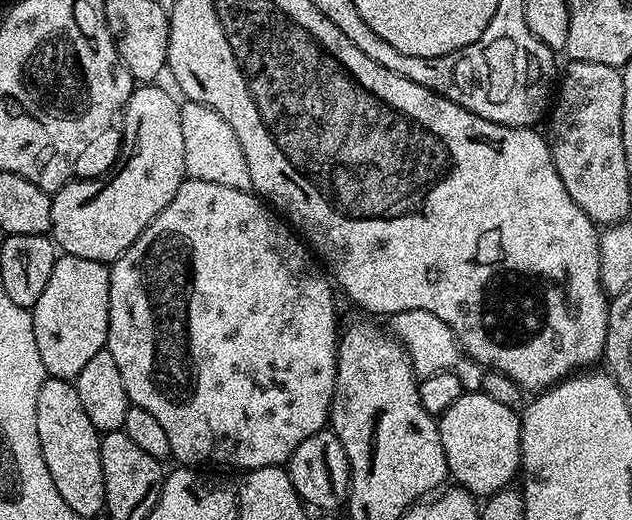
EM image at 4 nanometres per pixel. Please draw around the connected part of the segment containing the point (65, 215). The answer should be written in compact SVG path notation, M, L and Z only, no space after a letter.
M143 84L132 89L127 105L121 111L123 143L119 155L108 174L100 178L87 178L84 182L72 180L54 191L51 200L51 232L56 247L63 254L81 256L85 260L97 260L110 264L124 254L149 228L149 224L177 196L177 188L185 181L185 136L181 136L180 103L159 84Z

